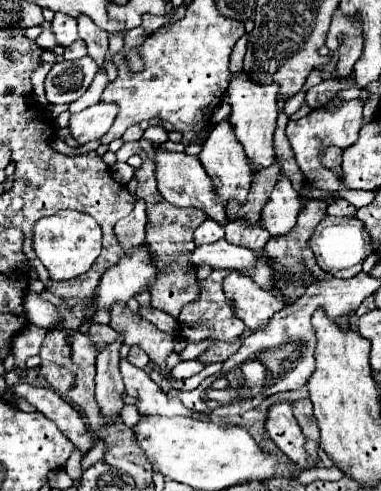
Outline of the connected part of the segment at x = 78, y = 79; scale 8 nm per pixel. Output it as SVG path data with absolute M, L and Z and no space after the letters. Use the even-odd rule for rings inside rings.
M91 57L75 61L61 61L51 67L45 79L45 97L49 103L73 103L79 99L97 73L97 65Z

